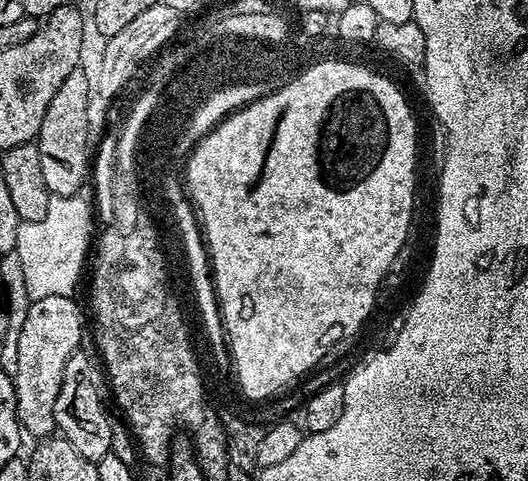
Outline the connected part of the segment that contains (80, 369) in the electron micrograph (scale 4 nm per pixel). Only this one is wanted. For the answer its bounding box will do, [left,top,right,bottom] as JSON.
[54,351,114,462]

